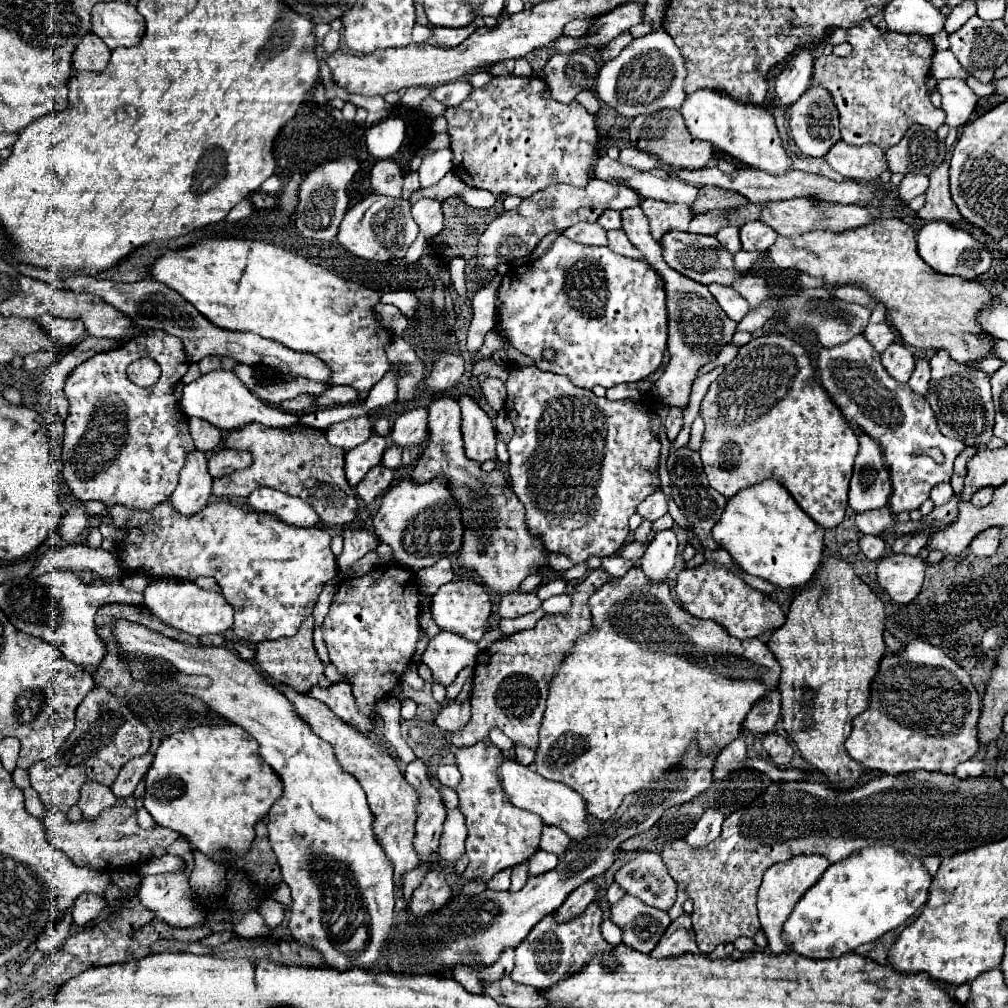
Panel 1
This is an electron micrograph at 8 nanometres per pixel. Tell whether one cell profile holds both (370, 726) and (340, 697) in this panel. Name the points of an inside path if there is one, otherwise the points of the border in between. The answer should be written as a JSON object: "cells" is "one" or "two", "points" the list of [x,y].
{"cells":"one","points":[[360,719],[352,707]]}

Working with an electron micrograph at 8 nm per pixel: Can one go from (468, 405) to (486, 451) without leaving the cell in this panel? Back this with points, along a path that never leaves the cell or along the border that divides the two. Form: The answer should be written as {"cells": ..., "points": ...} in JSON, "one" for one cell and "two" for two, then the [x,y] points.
{"cells":"one","points":[[481,422]]}

